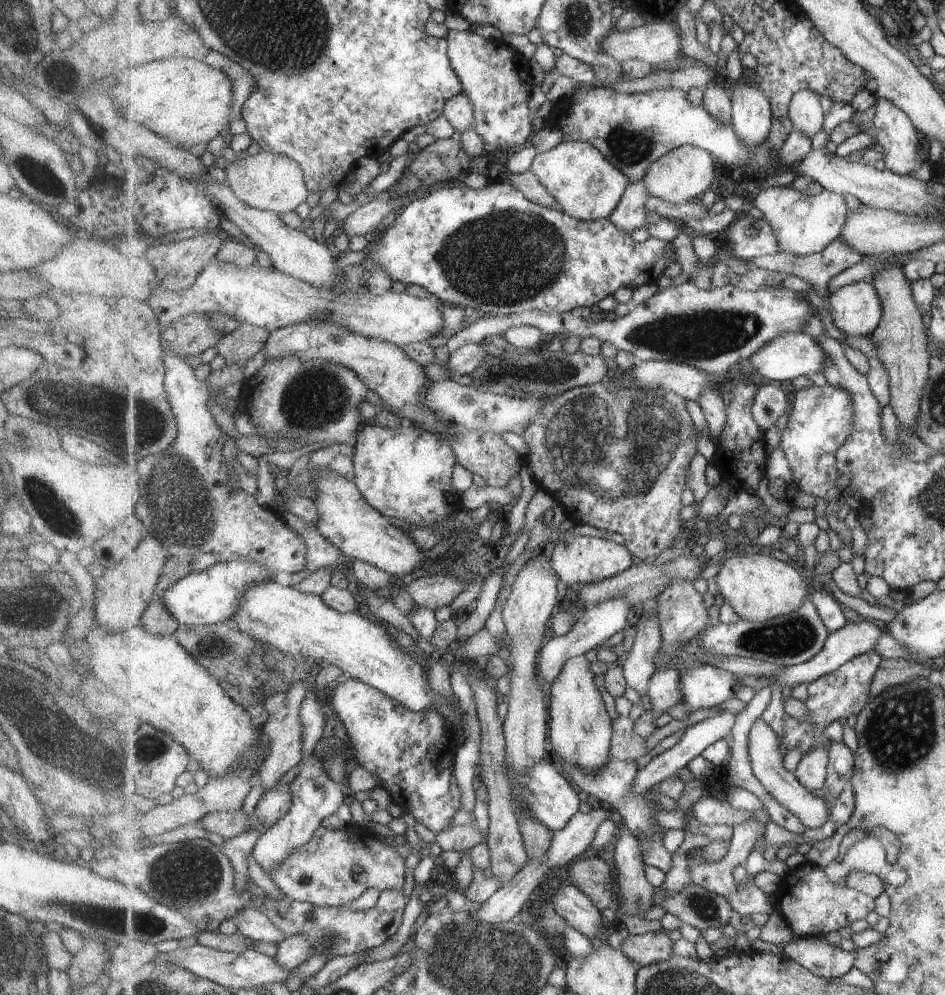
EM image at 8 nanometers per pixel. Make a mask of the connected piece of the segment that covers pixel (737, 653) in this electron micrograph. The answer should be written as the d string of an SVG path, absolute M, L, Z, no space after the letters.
M810 599L791 614L771 620L759 622L739 619L736 623L718 623L715 628L705 629L699 640L703 640L703 646L717 654L717 658L752 658L787 667L806 663L817 656L830 634L815 603Z

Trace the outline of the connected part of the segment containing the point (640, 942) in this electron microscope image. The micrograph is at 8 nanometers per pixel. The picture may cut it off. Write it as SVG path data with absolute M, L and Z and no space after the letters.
M663 930L644 933L642 935L631 935L622 944L622 951L640 967L650 964L665 962L675 956L673 944Z

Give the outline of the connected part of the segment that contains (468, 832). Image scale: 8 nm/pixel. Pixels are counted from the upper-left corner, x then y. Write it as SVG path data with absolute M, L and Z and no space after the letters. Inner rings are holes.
M478 824L455 825L447 830L436 834L436 842L440 848L458 852L460 854L468 852L477 844L483 842L484 834L479 829Z

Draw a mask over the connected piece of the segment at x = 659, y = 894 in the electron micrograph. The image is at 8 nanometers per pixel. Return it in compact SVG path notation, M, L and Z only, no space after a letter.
M695 884L687 886L677 894L665 894L657 887L655 906L663 906L667 913L675 914L684 924L701 931L711 927L725 928L730 924L733 914L733 906L729 904L729 900Z

